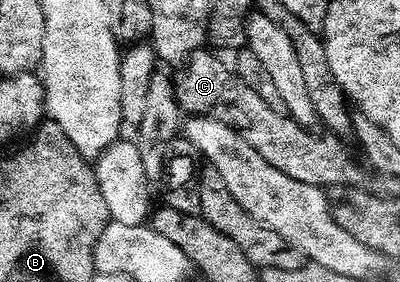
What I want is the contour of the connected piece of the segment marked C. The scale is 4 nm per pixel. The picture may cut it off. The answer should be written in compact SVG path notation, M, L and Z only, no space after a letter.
M206 49L192 53L185 62L182 71L173 78L176 101L181 110L191 116L213 116L238 130L239 134L254 150L259 149L300 149L300 131L298 123L288 114L276 113L252 88L243 83L235 70L220 59L217 54Z

